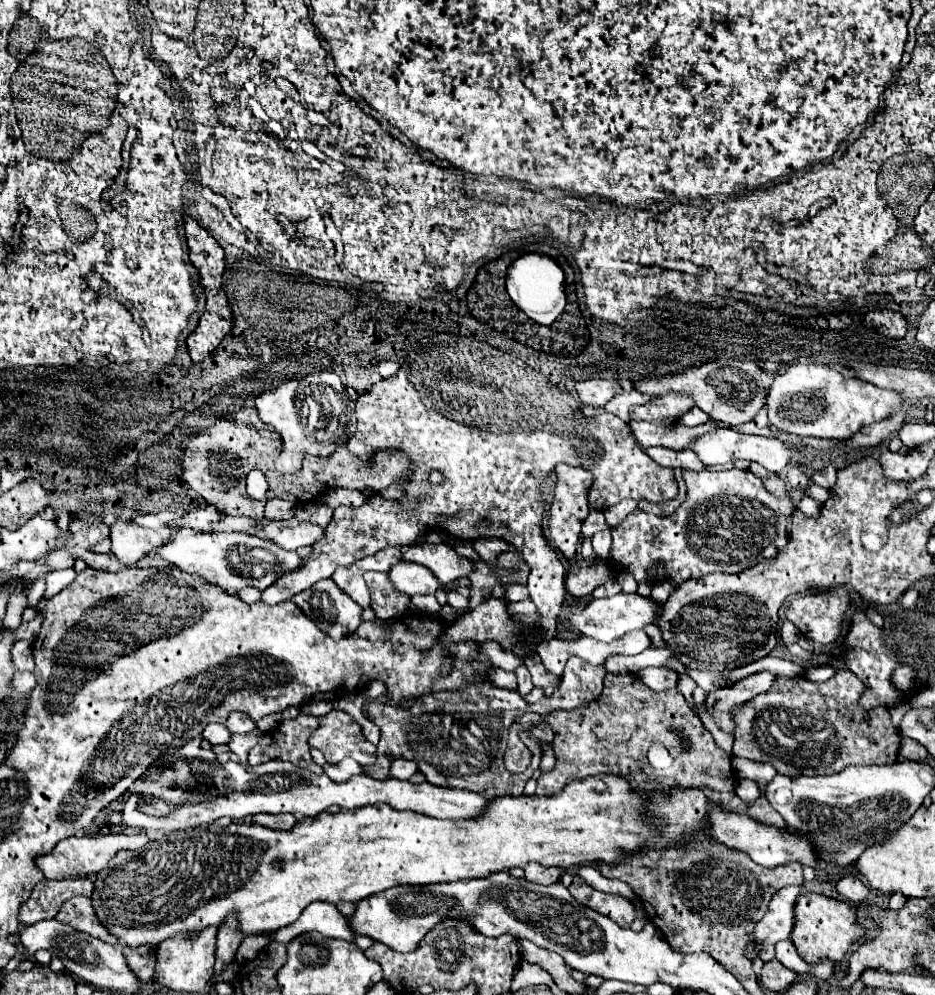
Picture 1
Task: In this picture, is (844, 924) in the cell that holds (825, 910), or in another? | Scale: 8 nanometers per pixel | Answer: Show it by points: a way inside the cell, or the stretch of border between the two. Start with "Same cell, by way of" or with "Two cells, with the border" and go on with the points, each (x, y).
Same cell, by way of (835, 914)

